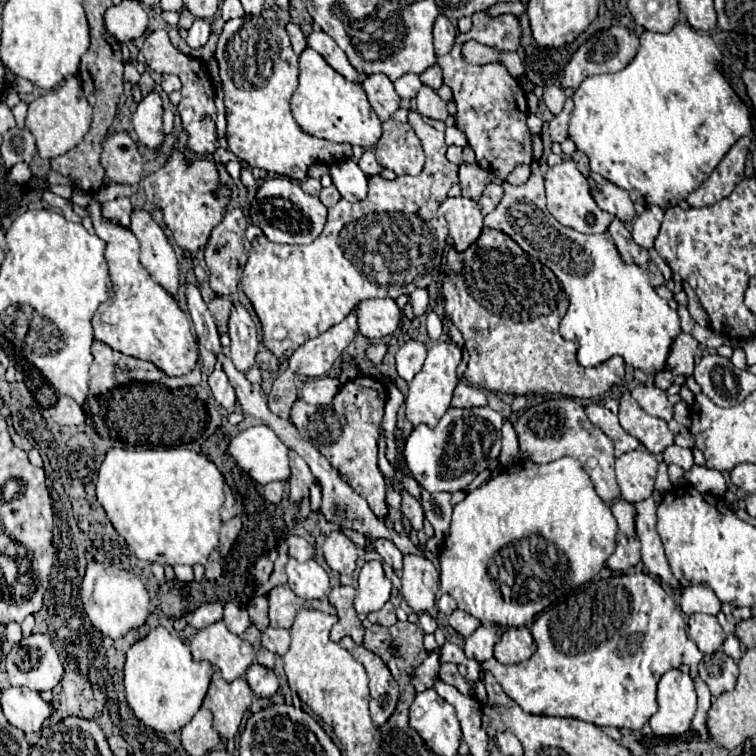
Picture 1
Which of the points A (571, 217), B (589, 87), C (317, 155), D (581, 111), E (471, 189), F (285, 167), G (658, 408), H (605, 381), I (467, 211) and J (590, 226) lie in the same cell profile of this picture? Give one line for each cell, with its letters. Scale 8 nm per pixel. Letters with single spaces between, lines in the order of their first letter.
A J
B D
C F
E
G
H
I

